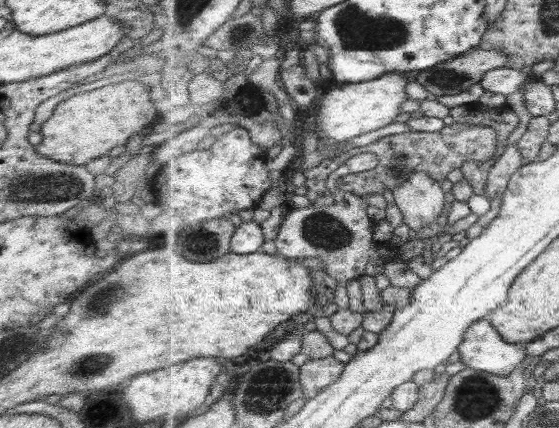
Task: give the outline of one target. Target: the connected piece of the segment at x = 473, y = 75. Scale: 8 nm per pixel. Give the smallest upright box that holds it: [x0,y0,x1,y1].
[413,47,509,97]

